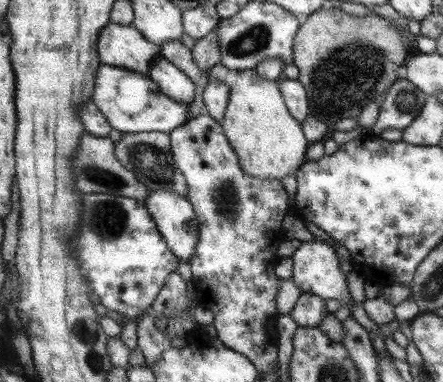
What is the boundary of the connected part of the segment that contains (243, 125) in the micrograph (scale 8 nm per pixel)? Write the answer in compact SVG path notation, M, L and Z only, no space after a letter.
M253 69L236 74L230 88L229 108L226 108L225 120L220 122L220 126L234 153L238 154L242 171L252 177L281 181L290 173L295 175L304 163L308 142L302 136L301 124L286 112L276 81L261 78Z

